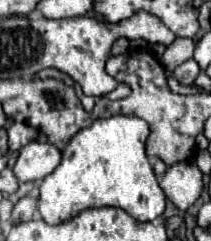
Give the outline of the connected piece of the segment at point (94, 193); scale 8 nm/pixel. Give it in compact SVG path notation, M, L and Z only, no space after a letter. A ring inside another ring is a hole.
M113 116L109 120L95 120L89 128L77 132L63 152L63 160L55 172L43 178L39 190L39 212L47 224L63 224L89 208L117 206L129 212L139 222L151 222L165 210L165 194L161 192L153 168L145 154L145 140L149 126L137 116Z

